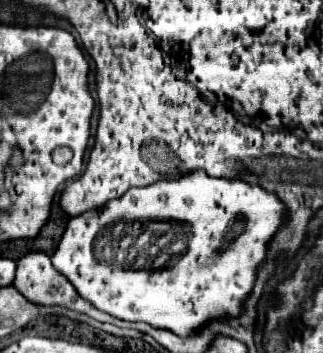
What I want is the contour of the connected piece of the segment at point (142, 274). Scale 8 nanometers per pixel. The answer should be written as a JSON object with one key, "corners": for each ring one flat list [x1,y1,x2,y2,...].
{"corners":[[193,171,175,181,135,187,101,209,71,217,51,263,97,309,117,319,145,321,151,327,189,337,213,317,239,315,243,299,253,289,257,265,265,257,265,245,283,221,285,205,263,187,239,179,213,179,205,171]]}

